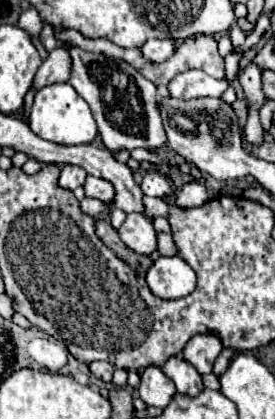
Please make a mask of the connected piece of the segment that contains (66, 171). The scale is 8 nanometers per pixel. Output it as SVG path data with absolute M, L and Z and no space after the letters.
M64 165L58 183L60 183L60 187L74 191L76 187L84 185L86 177L88 177L88 173L84 173L84 169L80 169L78 165Z

